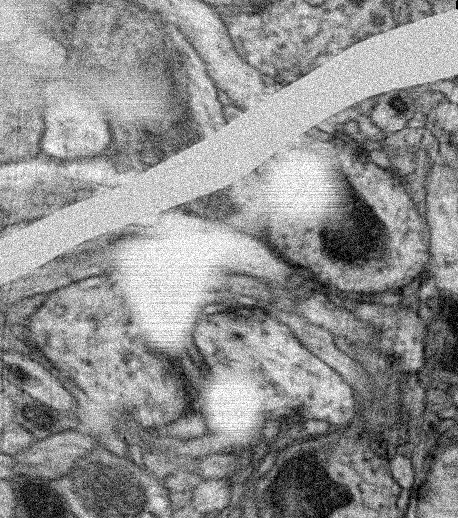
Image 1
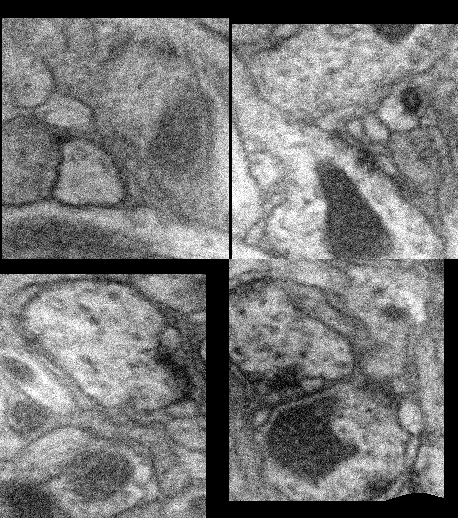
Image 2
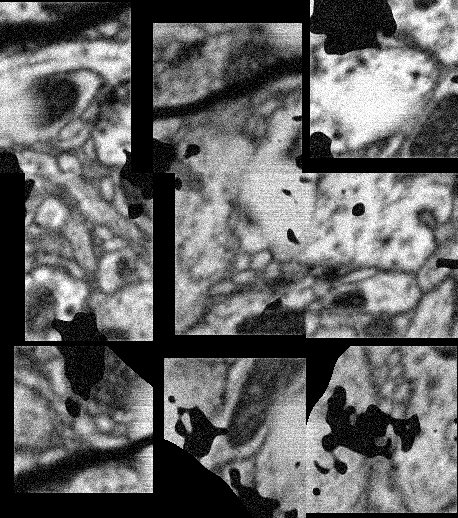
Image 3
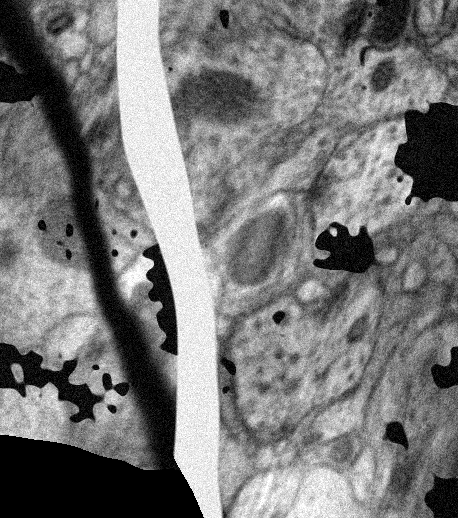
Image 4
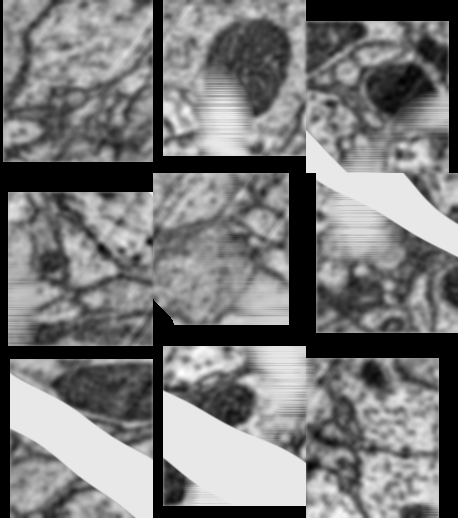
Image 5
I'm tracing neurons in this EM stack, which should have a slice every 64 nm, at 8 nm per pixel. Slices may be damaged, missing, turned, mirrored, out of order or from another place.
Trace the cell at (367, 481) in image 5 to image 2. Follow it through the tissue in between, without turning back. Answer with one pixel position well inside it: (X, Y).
(391, 301)

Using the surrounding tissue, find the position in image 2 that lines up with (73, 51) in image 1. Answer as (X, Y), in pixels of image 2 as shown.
(99, 110)

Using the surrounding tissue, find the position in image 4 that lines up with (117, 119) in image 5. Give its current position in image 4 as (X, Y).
(106, 56)

